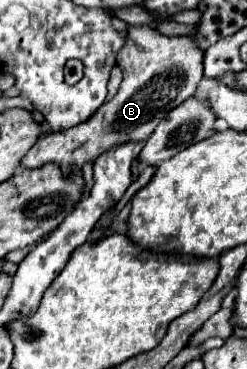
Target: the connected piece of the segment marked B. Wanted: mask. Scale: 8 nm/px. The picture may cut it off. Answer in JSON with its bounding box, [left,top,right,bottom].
[22,26,204,176]

